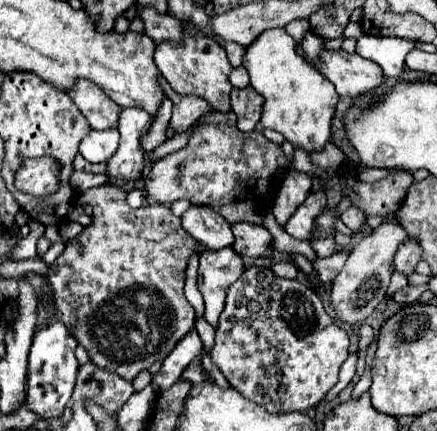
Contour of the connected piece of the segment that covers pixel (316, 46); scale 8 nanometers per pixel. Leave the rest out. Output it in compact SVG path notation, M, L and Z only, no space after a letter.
M309 31L309 33L303 37L301 45L303 45L303 49L305 49L305 59L311 61L311 63L315 63L315 61L317 61L317 55L323 51L323 39L317 37L317 35L313 35L313 33Z

